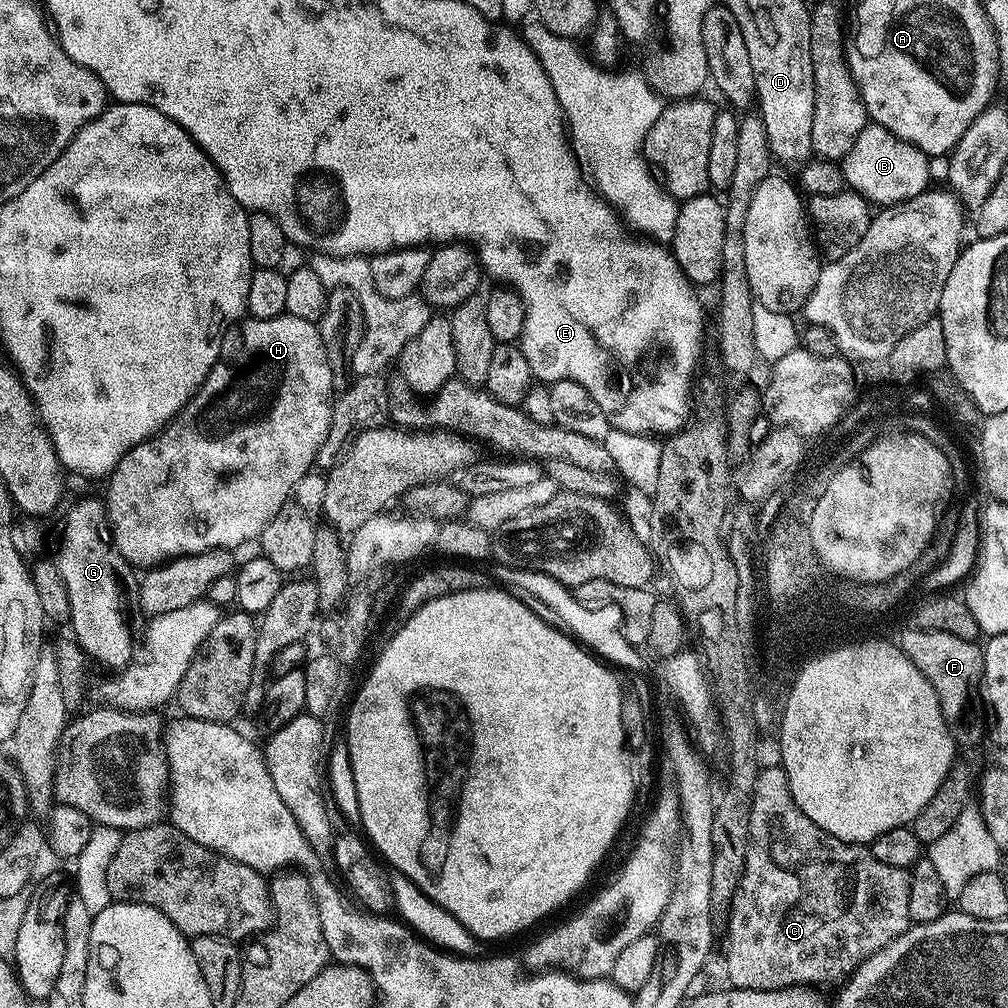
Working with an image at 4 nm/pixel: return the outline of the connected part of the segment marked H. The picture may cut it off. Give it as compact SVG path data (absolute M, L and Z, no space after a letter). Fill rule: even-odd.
M287 314L265 320L248 318L243 324L244 329L240 332L241 348L236 361L233 364L216 363L210 370L206 382L188 401L188 405L175 418L169 420L155 436L128 451L107 477L108 496L103 497L106 524L110 529L113 548L119 552L123 560L128 561L129 565L141 564L141 569L147 570L155 568L158 564L166 564L169 560L175 560L178 556L193 556L211 548L236 550L239 544L248 544L251 540L253 543L262 534L270 518L274 518L274 514L282 510L282 502L286 502L290 490L294 490L294 485L298 483L298 478L313 471L317 463L320 447L322 442L326 442L326 434L330 430L334 399L330 362L320 337L319 327L313 321L294 318Z

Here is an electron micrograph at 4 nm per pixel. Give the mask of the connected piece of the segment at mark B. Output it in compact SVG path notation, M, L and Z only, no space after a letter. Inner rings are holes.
M868 122L864 129L857 134L853 146L842 159L842 171L845 185L851 191L858 193L863 200L867 200L872 206L887 206L889 204L900 204L903 200L909 200L915 196L921 196L923 192L929 191L928 179L932 176L930 158L918 146L890 134L880 124Z

